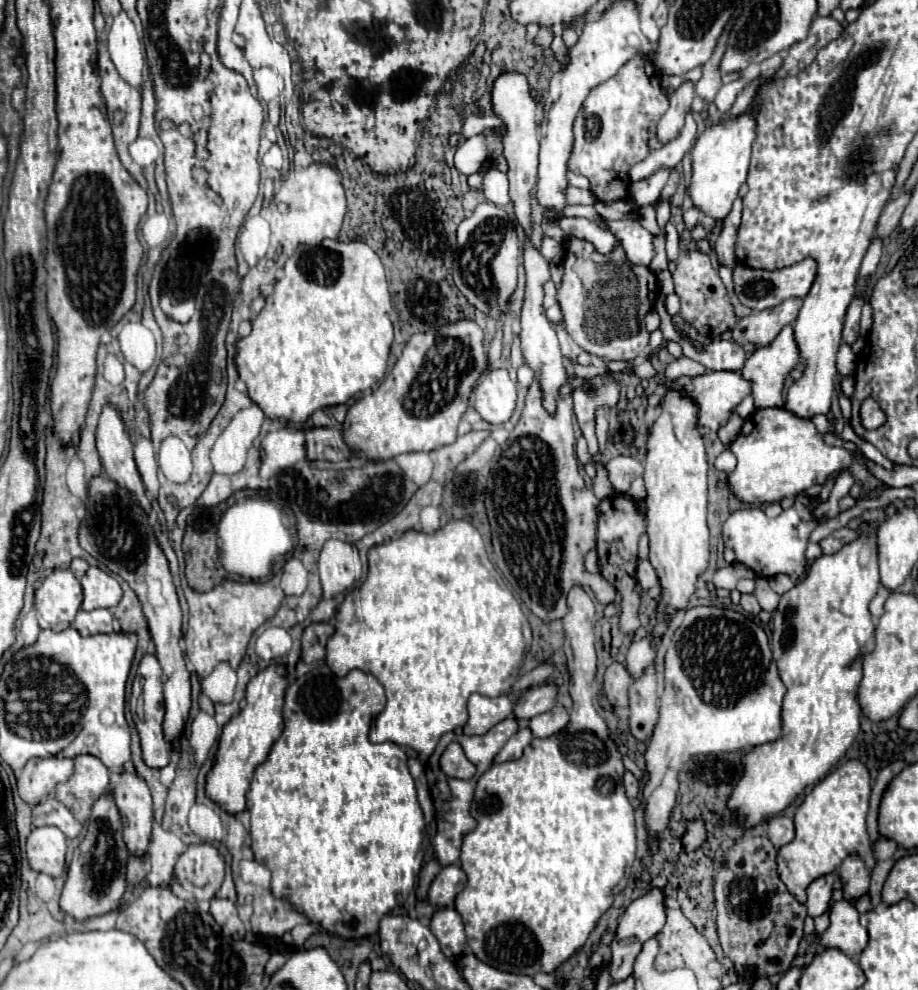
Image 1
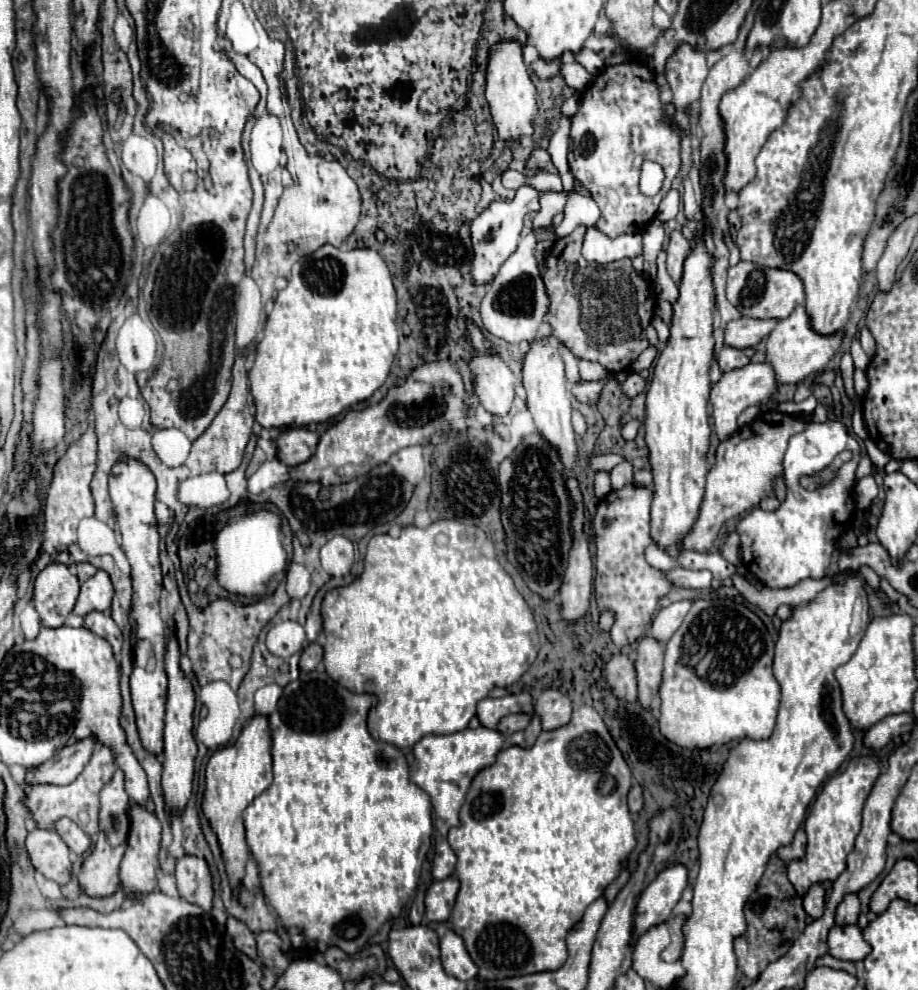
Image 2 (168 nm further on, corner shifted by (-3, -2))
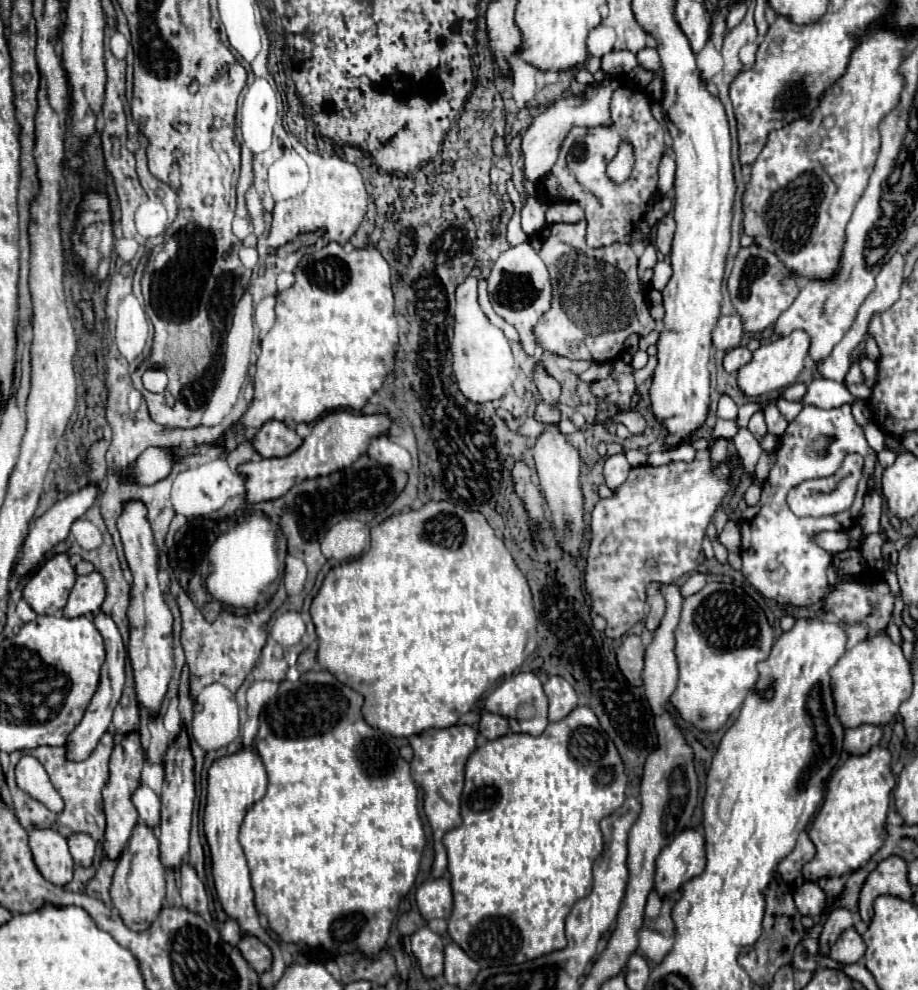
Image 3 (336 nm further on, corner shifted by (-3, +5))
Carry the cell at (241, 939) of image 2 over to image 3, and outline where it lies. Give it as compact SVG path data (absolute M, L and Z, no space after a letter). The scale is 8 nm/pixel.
M241 935L237 947L243 953L243 957L251 963L251 967L255 967L255 971L263 973L271 967L271 959L273 959L271 951L255 935Z

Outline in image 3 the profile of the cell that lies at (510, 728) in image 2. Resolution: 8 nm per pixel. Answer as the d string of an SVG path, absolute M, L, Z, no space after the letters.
M483 711L483 717L479 721L479 733L487 739L497 739L497 737L503 737L509 733L509 723L503 715L497 715L497 713L489 713L489 711Z

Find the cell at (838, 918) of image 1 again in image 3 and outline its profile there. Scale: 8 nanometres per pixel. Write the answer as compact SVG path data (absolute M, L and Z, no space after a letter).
M851 927L845 929L839 939L831 945L829 957L835 959L837 963L857 963L865 953L865 943L861 939L861 935Z

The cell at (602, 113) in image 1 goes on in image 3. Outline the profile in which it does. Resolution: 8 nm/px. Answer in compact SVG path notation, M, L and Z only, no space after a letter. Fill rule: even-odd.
M619 85L613 91L613 99L611 99L611 121L613 121L611 125L583 129L583 133L579 133L577 139L565 137L559 151L559 159L555 167L551 169L551 179L555 179L555 187L559 187L559 195L567 195L567 199L577 201L585 209L586 242L591 247L603 247L603 245L627 241L625 237L637 227L637 223L641 223L643 215L647 213L651 205L651 199L655 199L657 169L659 169L661 157L665 155L665 127L653 119L651 99L643 91L631 89L629 85ZM621 143L633 145L635 167L629 179L625 179L623 183L615 183L607 177L605 169L607 169L607 163L617 155ZM569 149L571 149L571 155L567 155ZM567 163L571 163L571 171L575 171L575 177L579 181L571 175ZM595 195L599 199L595 199ZM599 201L601 201L601 207L599 207Z

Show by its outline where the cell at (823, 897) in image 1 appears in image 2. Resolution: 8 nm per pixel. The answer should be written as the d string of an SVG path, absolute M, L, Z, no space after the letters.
M815 884L807 890L803 898L803 908L811 918L821 918L825 910L825 890L821 884Z

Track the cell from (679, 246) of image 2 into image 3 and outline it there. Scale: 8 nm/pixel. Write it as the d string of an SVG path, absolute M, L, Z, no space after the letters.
M665 215L665 217L657 223L657 231L655 231L655 247L665 255L665 259L669 259L669 253L671 253L673 235L675 235L673 215Z

